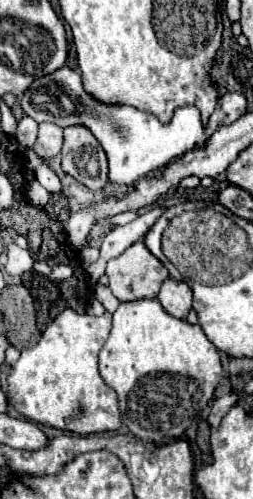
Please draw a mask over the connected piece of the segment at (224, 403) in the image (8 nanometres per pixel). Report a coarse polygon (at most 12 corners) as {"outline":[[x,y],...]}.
{"outline":[[236,391],[212,403],[208,423],[218,429],[222,417],[236,405]]}

